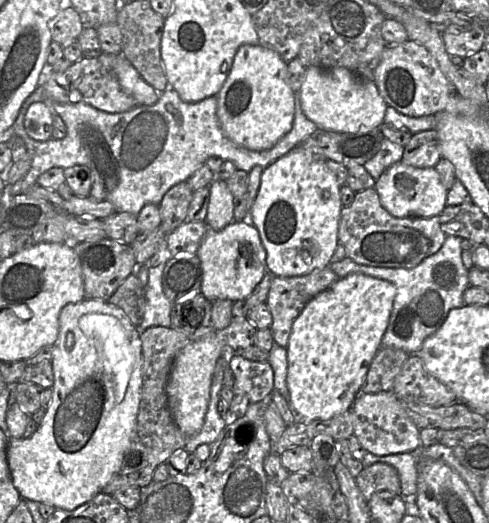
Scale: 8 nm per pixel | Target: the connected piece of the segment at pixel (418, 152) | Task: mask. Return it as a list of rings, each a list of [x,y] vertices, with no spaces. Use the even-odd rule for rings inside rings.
[[[431,129],[413,134],[404,146],[402,161],[417,168],[434,168],[441,158],[438,133]]]

